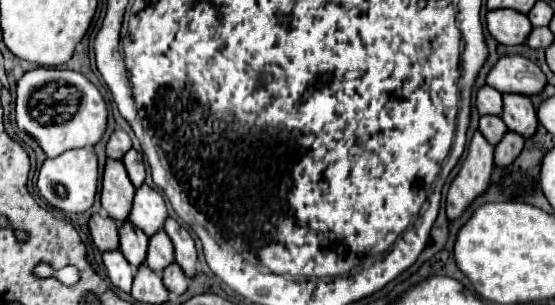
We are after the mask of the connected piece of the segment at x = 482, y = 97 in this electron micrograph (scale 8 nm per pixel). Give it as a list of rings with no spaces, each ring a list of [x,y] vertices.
[[[483,85],[475,93],[475,107],[481,115],[501,115],[501,93],[489,85]]]

